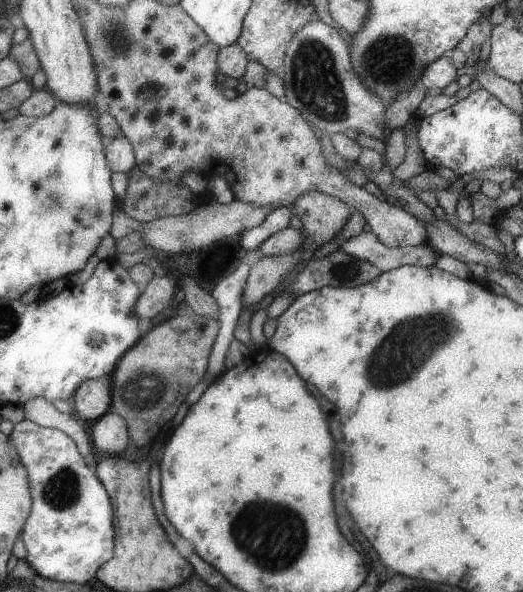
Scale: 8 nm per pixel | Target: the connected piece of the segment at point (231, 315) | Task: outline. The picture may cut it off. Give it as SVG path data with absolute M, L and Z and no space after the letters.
M245 261L241 262L233 273L220 277L212 291L212 297L219 305L221 339L217 339L217 347L213 347L213 363L209 363L209 375L205 375L210 383L225 370L226 352L235 339L235 329L243 309L241 295L250 270Z

